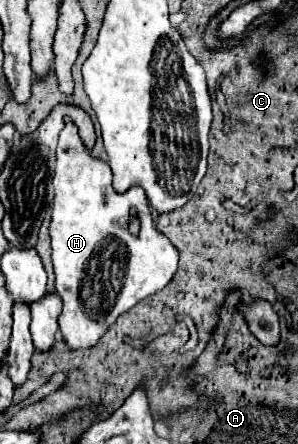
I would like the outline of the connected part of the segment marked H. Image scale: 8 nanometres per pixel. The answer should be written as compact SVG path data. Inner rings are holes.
M69 119L59 134L53 186L53 268L55 288L63 298L59 328L69 348L89 348L99 342L119 314L173 280L179 254L171 240L155 228L145 190L133 186L125 194L115 192L109 164L85 148L78 128ZM131 210L137 212L141 222L137 236L129 232Z

